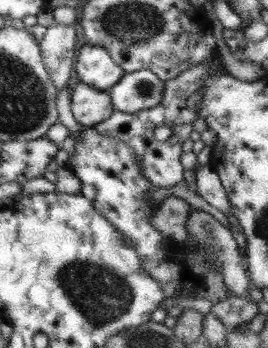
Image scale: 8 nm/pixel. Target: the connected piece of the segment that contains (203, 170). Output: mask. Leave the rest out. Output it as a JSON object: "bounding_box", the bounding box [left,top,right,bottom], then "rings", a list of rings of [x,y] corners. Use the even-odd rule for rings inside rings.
{"bounding_box":[196,165,231,216],"rings":[[[212,165],[196,166],[197,192],[210,204],[223,212],[226,216],[231,214],[231,204],[228,200],[226,191],[222,186],[218,173]]]}

